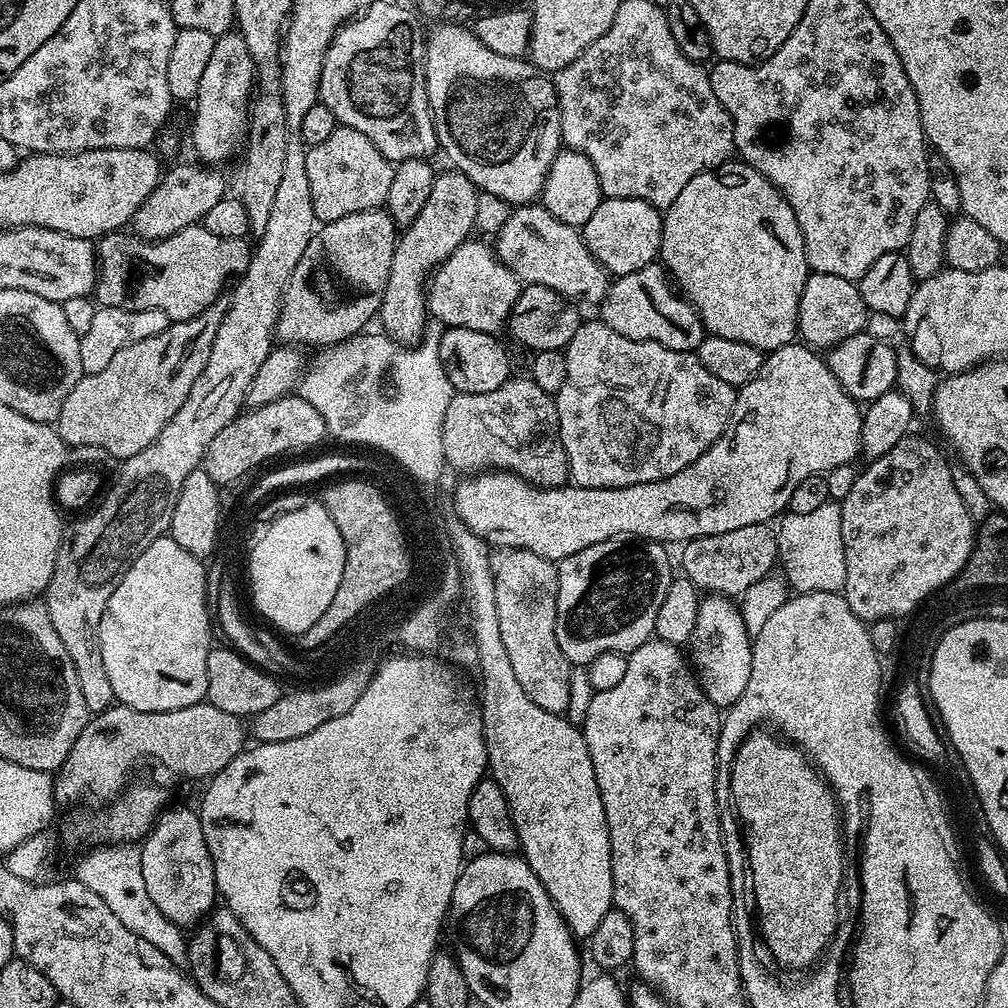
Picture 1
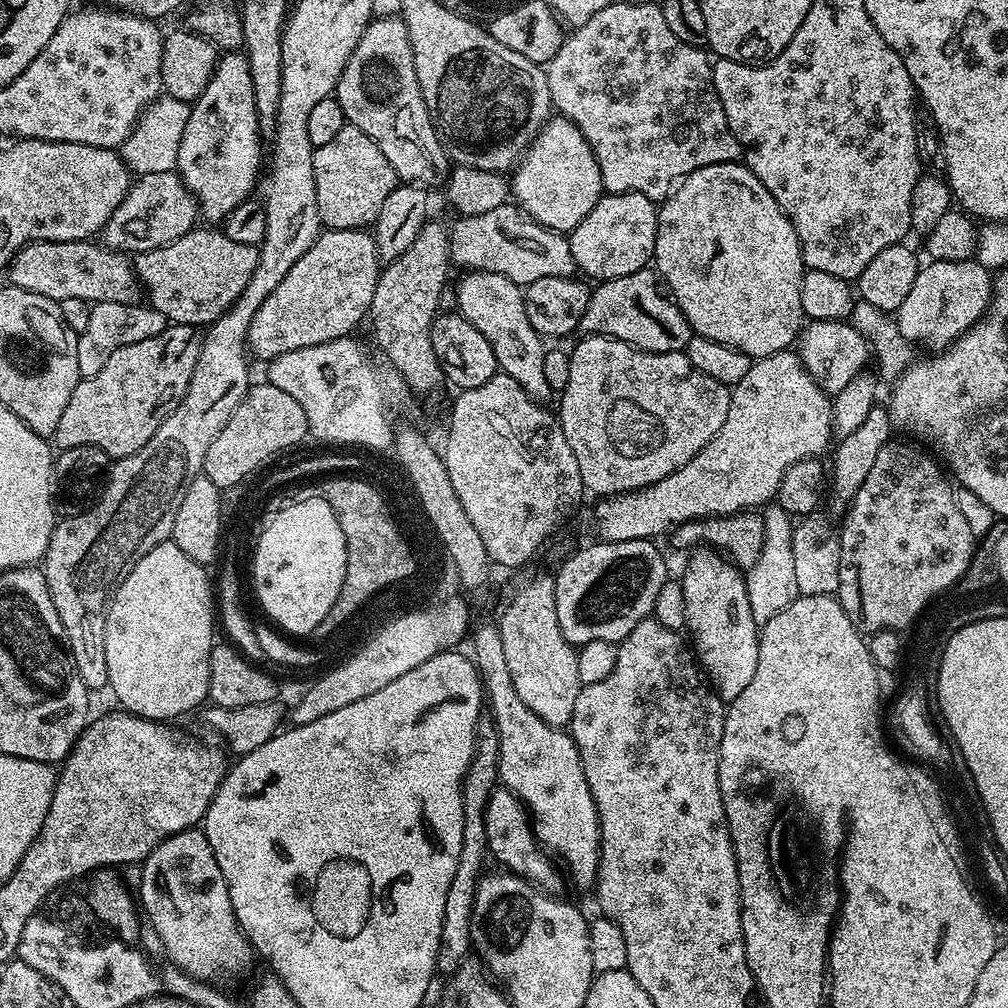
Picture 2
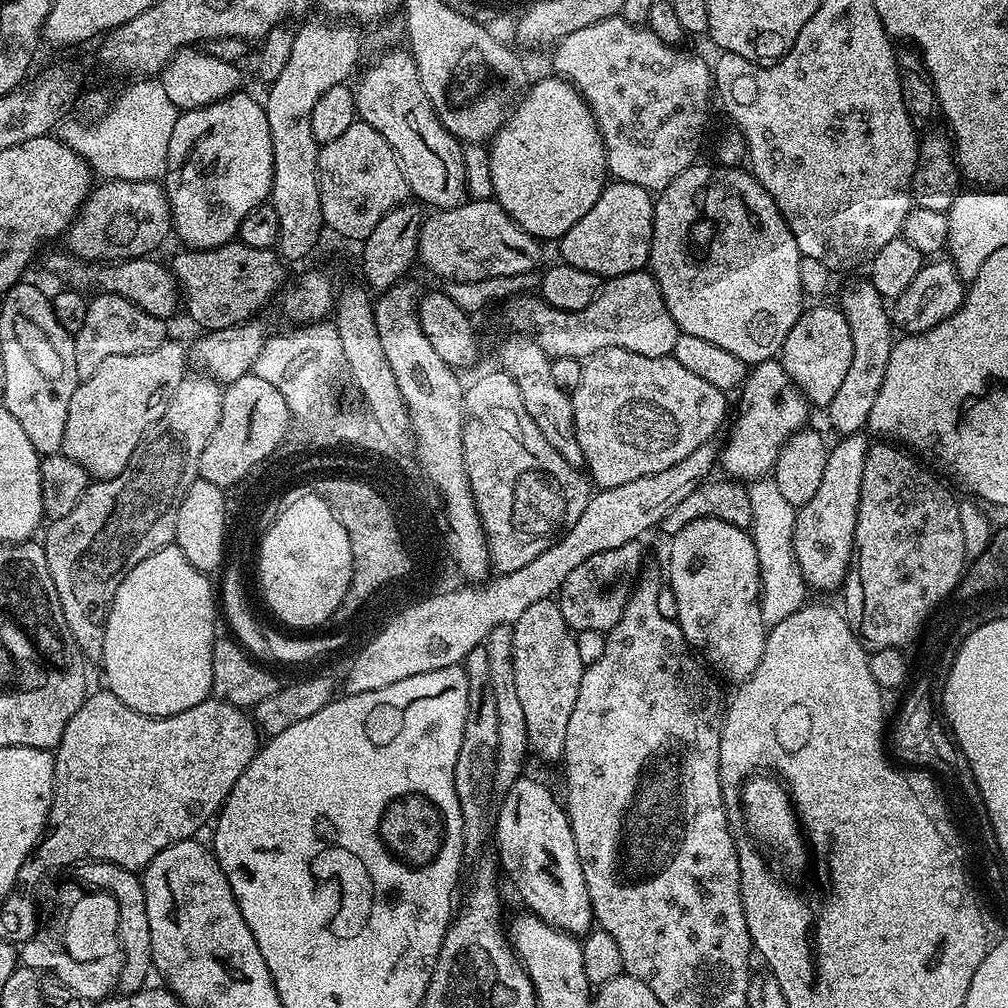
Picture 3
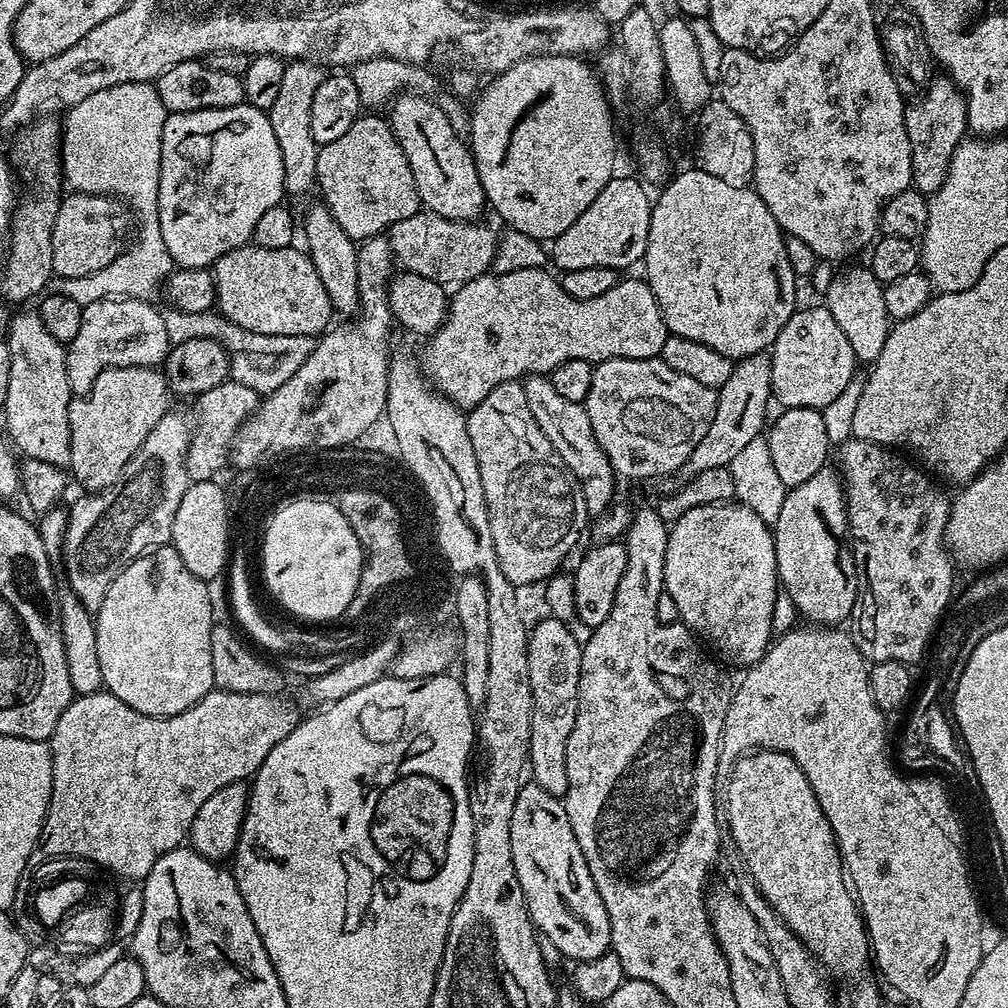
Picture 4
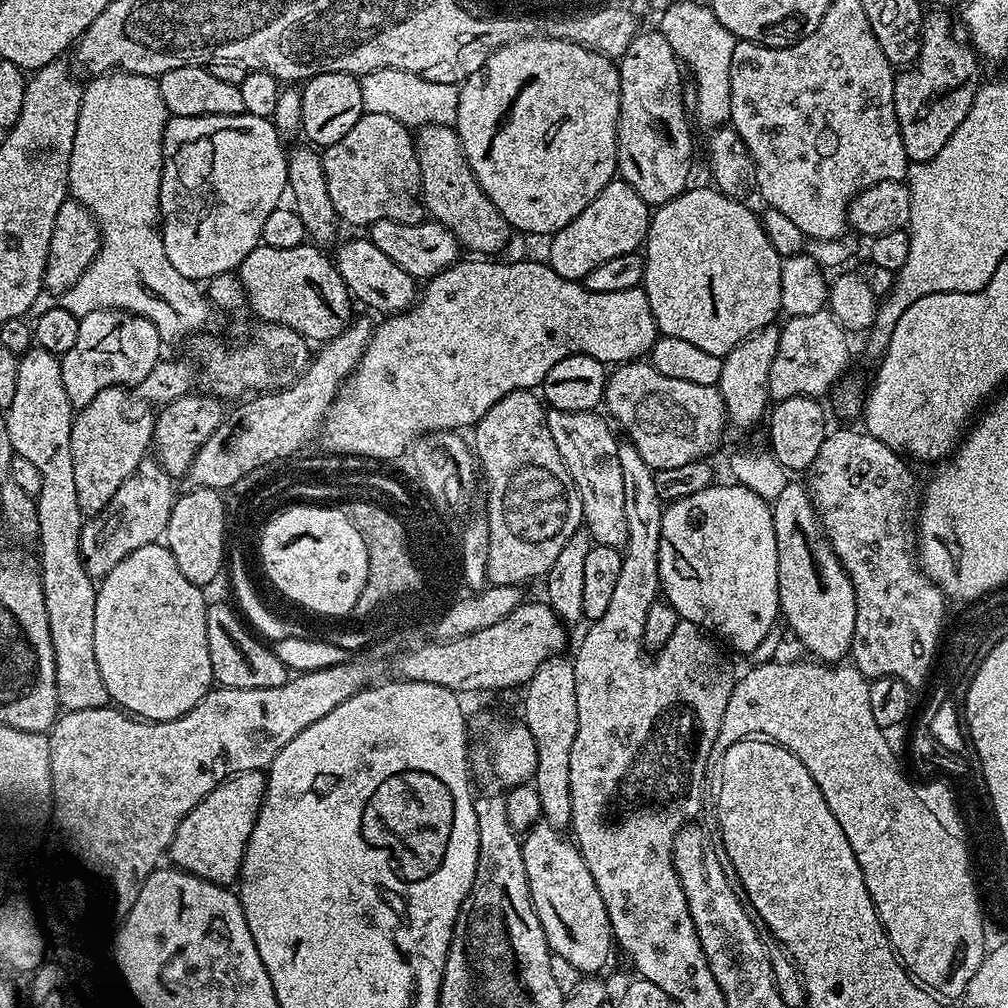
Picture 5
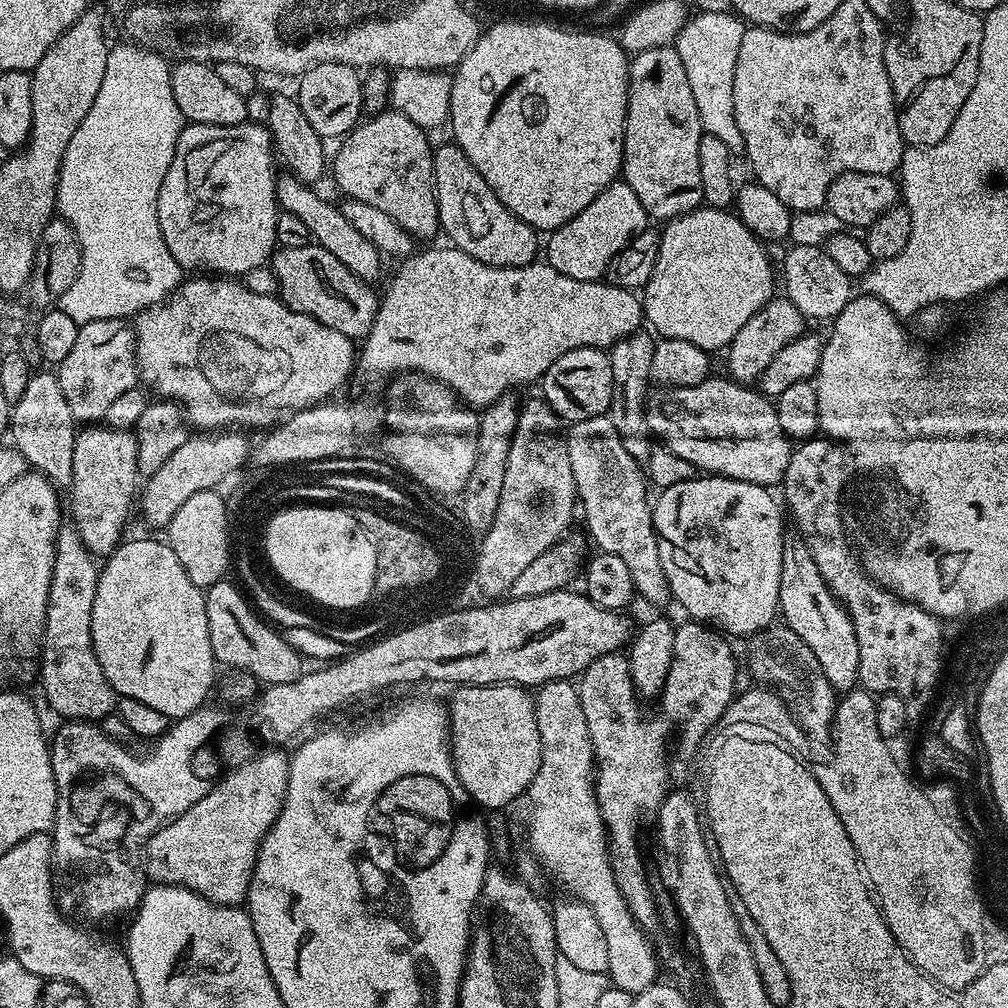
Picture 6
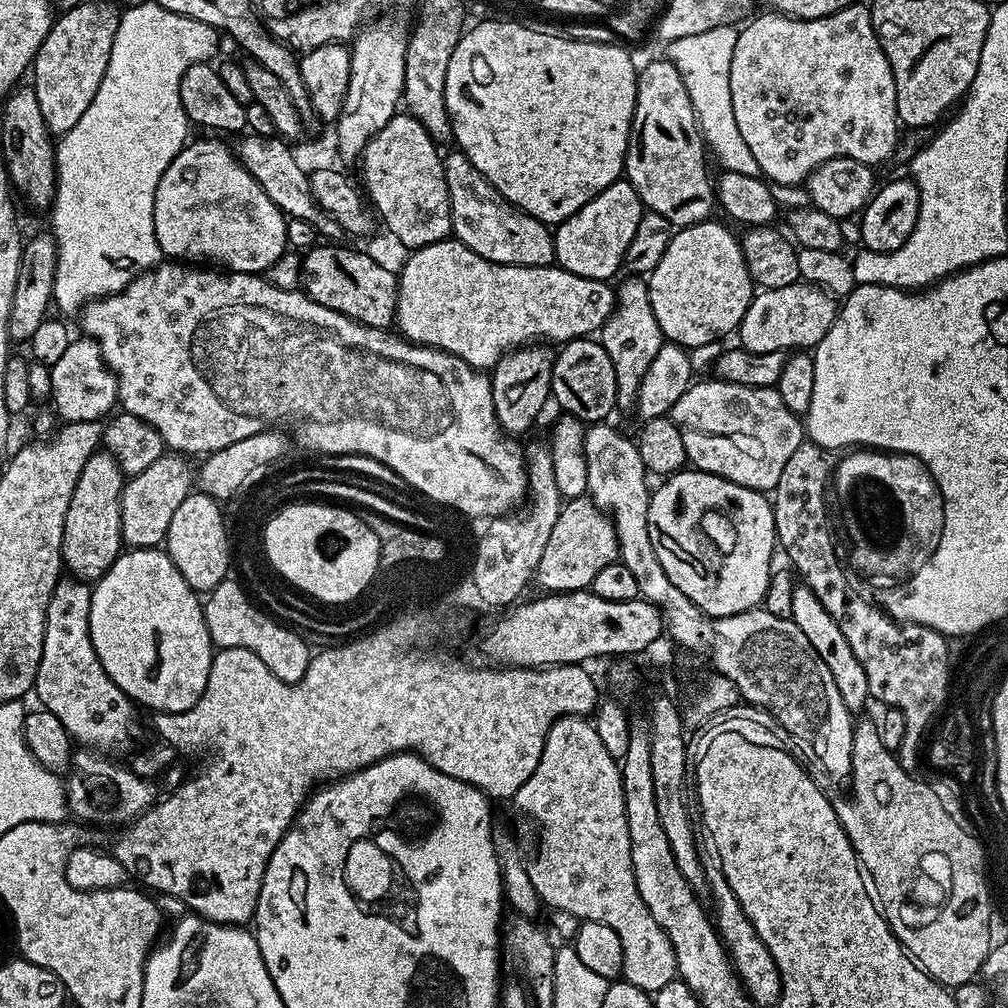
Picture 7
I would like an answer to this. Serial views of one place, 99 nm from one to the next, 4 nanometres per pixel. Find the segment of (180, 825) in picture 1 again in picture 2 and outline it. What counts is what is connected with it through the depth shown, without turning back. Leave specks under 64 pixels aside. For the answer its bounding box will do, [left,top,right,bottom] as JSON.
[140,827,254,982]

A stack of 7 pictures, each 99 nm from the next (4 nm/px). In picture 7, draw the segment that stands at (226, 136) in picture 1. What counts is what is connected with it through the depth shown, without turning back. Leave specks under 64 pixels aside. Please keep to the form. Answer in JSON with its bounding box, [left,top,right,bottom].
[154,139,288,273]

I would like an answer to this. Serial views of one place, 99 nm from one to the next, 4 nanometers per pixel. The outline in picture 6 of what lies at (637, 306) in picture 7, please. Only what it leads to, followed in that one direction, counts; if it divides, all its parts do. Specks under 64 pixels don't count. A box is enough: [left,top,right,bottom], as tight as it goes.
[608,330,656,462]

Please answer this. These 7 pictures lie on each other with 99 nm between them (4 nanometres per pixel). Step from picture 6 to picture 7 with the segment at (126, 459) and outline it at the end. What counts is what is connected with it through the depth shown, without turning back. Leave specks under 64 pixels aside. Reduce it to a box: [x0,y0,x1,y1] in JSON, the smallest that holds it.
[61,450,126,582]

